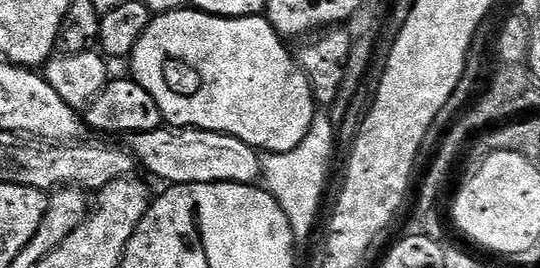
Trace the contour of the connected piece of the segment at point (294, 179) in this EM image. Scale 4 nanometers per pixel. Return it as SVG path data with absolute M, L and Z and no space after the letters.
M318 113L313 117L307 137L303 137L303 141L295 145L295 149L287 149L287 153L270 151L261 155L263 186L275 197L283 213L287 213L294 240L307 238L317 223L321 198L325 195L325 178L329 175L329 162L333 159L333 131L335 135L335 123L324 113Z

